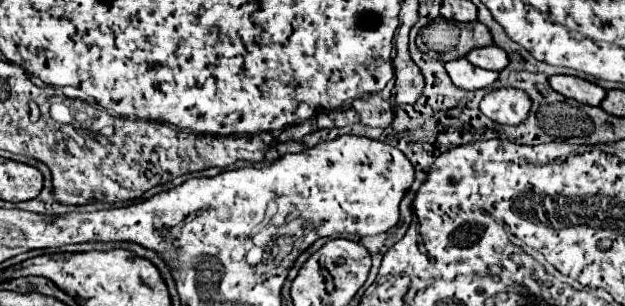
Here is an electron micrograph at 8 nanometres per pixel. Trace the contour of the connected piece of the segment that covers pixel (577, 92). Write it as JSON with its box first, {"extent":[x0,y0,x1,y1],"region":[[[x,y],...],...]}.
{"extent":[549,75,607,105],"region":[[[553,75],[549,77],[549,83],[551,87],[569,97],[569,99],[575,99],[579,103],[587,103],[587,105],[599,105],[607,91],[591,81],[585,81],[585,79],[579,79],[579,77],[569,77],[569,75]]]}

